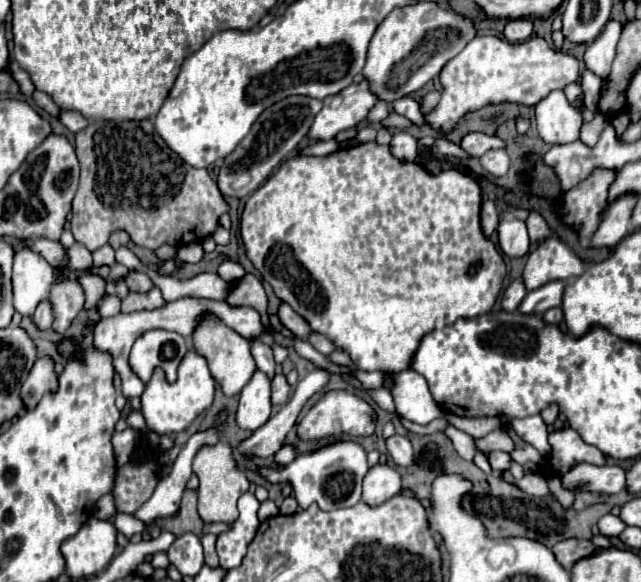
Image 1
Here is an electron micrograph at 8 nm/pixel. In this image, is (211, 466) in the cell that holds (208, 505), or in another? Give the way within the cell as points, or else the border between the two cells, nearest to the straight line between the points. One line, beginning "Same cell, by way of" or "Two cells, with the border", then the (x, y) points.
Same cell, by way of (223, 489)

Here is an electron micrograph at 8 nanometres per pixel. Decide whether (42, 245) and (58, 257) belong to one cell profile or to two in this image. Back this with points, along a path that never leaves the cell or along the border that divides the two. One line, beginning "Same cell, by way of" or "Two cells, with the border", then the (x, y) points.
Same cell, by way of (53, 247)

